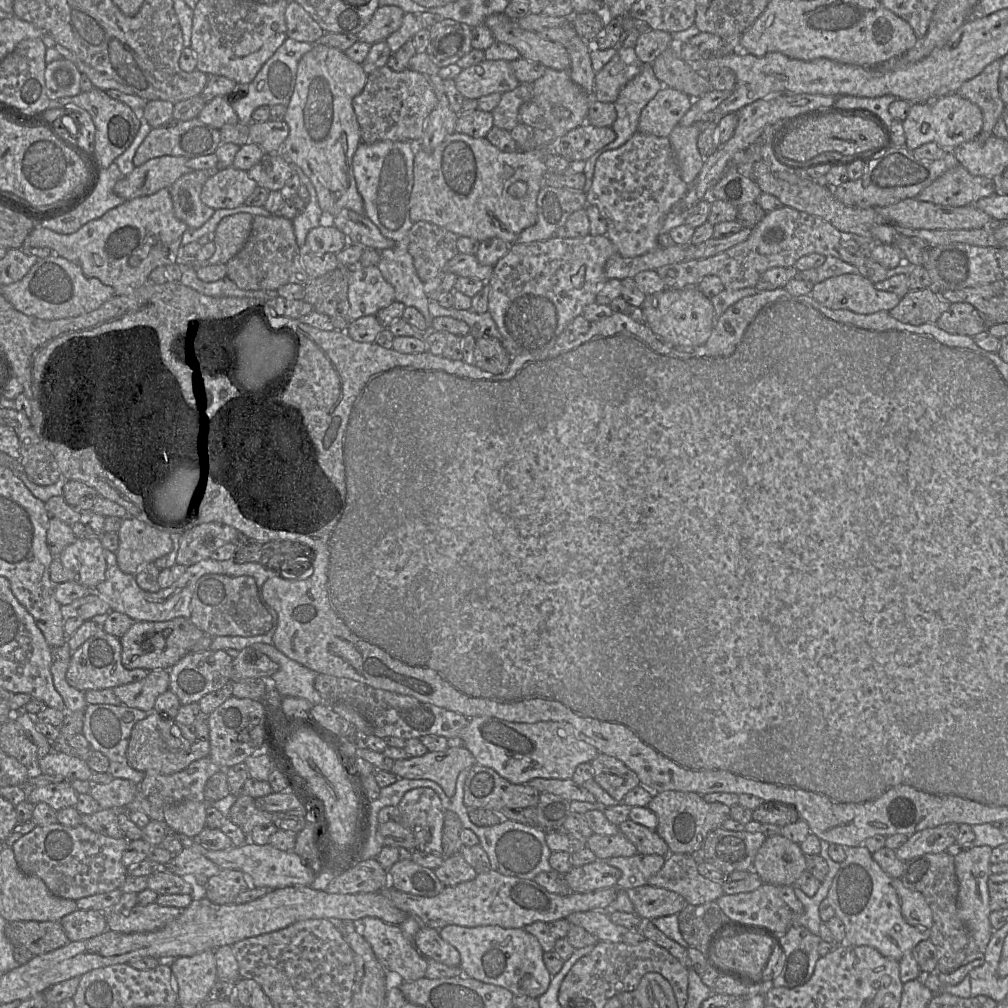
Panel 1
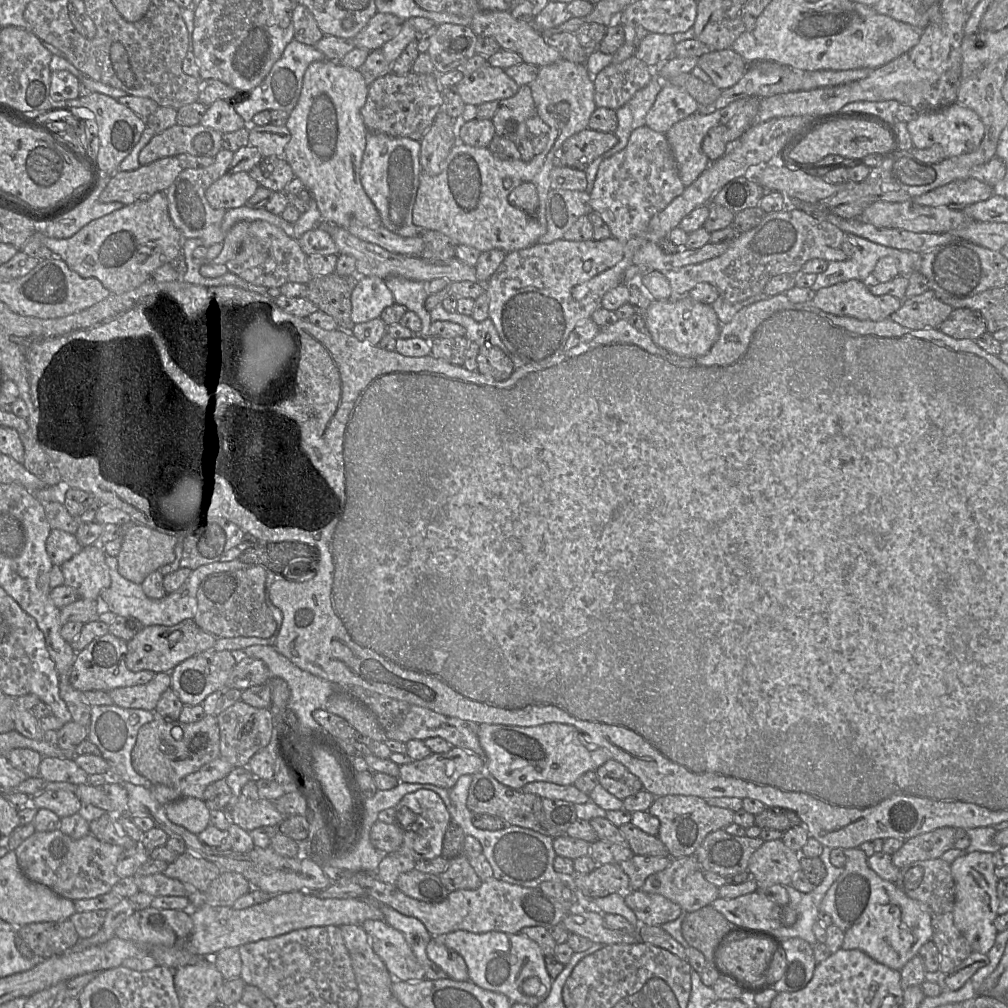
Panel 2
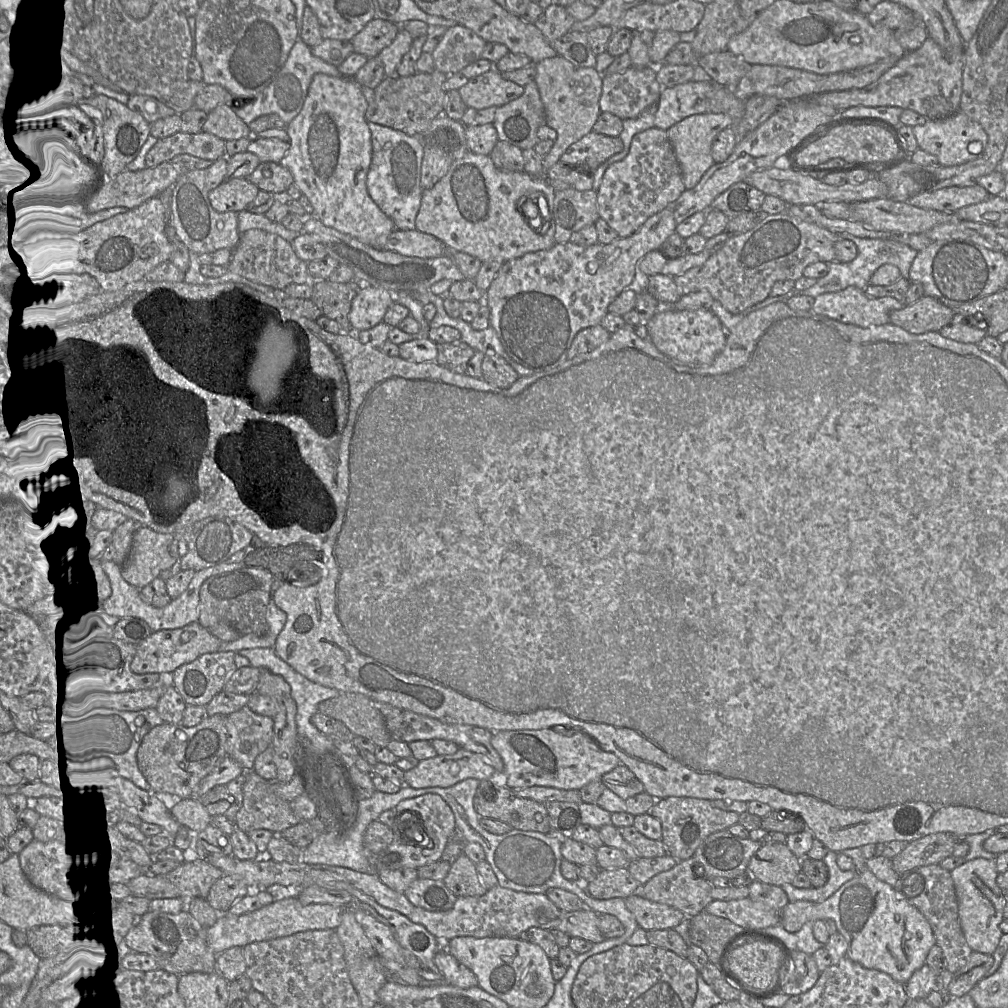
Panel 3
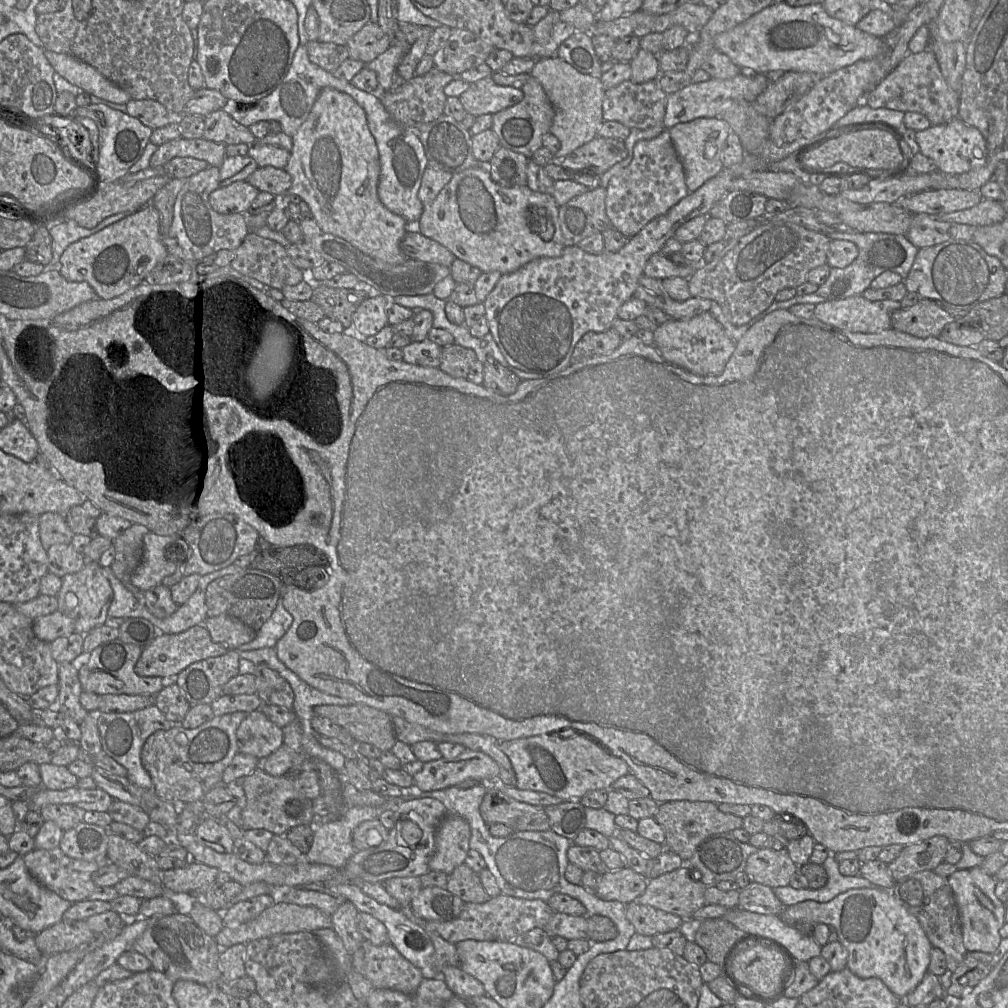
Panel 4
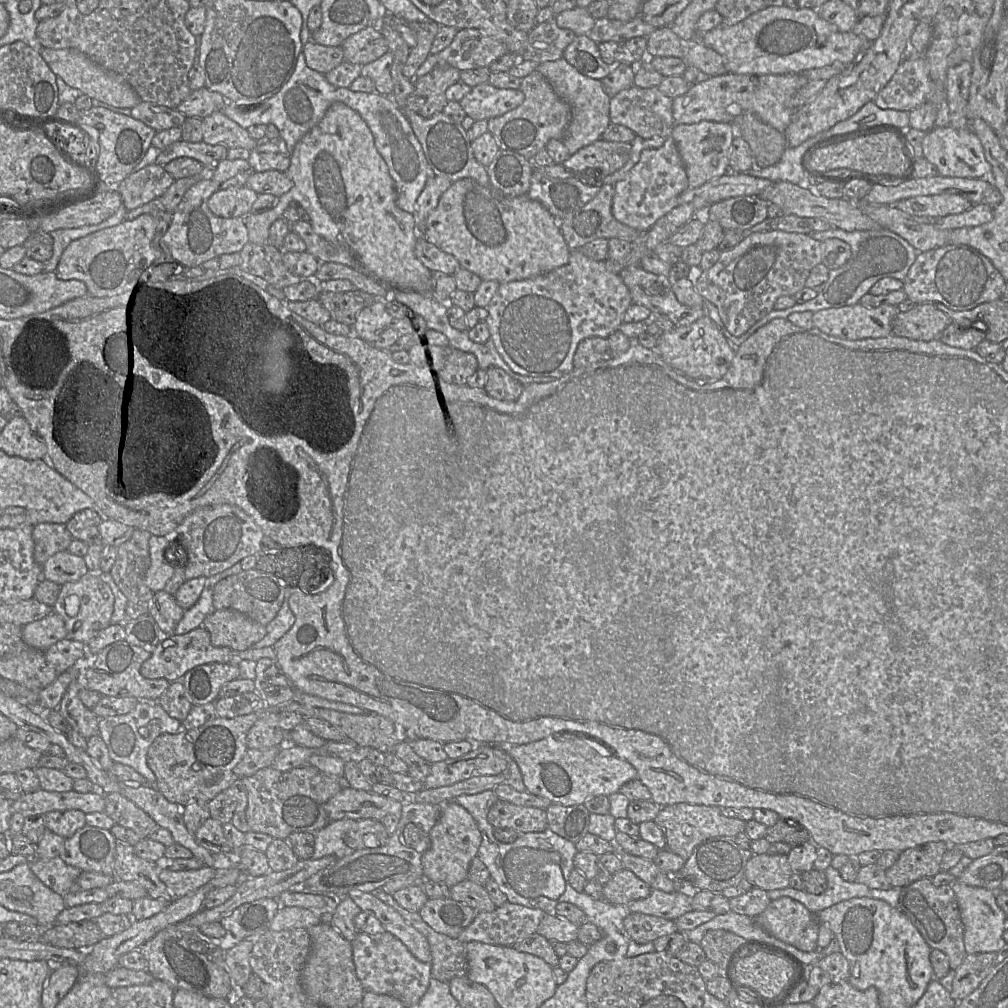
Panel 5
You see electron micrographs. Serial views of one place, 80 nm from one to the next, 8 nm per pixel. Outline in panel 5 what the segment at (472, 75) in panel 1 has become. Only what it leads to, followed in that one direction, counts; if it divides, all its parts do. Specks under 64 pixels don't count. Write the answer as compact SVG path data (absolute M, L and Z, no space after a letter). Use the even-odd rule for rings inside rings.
M486 82L474 86L459 103L467 116L479 121L501 116L520 106L524 99L520 89L500 89Z

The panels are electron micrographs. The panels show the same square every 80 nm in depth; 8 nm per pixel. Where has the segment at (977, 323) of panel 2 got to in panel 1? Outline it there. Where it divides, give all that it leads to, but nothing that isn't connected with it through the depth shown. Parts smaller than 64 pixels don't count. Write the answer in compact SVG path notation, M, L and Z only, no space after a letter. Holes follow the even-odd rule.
M953 303L936 324L950 334L974 337L987 330L986 323L978 310L969 303Z

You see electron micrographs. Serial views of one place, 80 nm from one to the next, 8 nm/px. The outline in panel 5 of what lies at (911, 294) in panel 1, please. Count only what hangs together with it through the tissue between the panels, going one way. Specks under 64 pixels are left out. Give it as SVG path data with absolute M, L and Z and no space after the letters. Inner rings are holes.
M940 303L917 304L907 312L899 312L892 323L892 334L922 341L939 339L952 320L936 304Z

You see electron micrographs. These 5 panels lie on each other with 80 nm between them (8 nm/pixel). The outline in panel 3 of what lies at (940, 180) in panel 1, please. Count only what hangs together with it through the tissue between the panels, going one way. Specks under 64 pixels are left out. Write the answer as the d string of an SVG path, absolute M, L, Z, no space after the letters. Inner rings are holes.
M979 184L952 186L925 192L909 198L909 204L941 212L955 213L962 207L980 203L989 197L988 191Z

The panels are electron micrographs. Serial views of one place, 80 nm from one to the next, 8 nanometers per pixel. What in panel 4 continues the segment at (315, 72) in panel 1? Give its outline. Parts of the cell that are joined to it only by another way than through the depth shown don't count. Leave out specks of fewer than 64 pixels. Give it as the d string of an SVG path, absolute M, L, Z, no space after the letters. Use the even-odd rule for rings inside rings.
M326 87L320 91L307 119L293 135L292 143L290 158L285 167L292 177L292 185L287 193L297 195L308 204L319 227L375 259L393 265L406 261L408 257L401 250L401 241L411 226L403 217L388 210L379 199L379 152L364 109L350 95Z

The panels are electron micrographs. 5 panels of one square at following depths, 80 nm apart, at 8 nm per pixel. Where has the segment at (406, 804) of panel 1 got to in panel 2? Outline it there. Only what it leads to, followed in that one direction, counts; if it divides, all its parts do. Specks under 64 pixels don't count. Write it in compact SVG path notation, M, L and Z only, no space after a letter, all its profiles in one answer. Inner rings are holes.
M420 789L404 795L395 809L396 824L404 831L404 839L397 852L411 857L415 862L441 856L444 834L451 821L441 797L432 790Z

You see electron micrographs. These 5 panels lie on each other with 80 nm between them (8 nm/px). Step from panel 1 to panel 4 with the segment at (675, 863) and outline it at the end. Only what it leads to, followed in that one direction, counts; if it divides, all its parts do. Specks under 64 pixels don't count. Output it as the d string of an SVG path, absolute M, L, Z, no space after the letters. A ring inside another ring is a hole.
M687 864L668 873L664 873L656 878L649 879L645 892L634 899L637 904L652 906L681 917L683 920L691 919L692 915L705 905L706 886L691 877L691 869Z

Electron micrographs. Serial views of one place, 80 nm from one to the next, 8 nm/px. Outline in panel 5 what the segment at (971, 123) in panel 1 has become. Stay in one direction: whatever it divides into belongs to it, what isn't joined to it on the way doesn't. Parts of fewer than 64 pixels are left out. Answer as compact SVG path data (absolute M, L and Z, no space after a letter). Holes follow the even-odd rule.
M950 125L934 127L922 141L923 156L938 170L938 174L945 177L958 178L989 178L991 165L985 158L981 141L970 127L955 129Z

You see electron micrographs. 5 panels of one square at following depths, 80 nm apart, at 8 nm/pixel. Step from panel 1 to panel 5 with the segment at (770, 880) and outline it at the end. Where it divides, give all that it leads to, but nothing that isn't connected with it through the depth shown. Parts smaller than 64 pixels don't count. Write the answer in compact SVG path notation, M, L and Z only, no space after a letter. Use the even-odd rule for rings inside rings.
M753 854L745 866L745 878L753 887L765 891L789 886L793 873L788 856L784 854Z

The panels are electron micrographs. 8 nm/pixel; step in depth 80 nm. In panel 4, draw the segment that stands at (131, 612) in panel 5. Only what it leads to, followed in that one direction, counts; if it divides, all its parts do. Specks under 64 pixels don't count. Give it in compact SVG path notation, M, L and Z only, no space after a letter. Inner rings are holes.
M131 524L114 540L115 557L111 564L114 575L129 589L141 603L144 603L144 591L131 583L131 575L141 562L143 538L149 530L141 524Z

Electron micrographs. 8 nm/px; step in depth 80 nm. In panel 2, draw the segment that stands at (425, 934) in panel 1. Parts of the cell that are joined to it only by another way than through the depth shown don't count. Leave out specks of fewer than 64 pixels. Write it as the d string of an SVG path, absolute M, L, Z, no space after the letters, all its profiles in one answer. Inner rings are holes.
M432 938L426 947L430 960L439 966L449 978L456 981L468 981L468 968L464 959L445 944Z

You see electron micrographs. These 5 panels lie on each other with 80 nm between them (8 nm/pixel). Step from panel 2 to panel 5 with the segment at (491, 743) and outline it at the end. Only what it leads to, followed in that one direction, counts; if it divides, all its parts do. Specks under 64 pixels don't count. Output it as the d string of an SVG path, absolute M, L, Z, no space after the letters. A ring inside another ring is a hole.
M555 733L505 749L517 763L527 791L565 806L583 804L596 795L609 796L618 792L624 783L637 778L637 771L631 763L587 735Z

